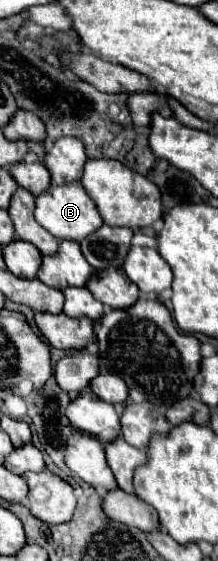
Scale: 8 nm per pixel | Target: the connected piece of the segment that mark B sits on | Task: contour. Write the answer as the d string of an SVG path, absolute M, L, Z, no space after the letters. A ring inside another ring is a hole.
M74 182L72 186L50 186L44 194L36 196L36 220L58 240L74 240L82 242L86 236L90 236L94 230L98 230L104 220L94 206L94 200L86 194L80 182Z

